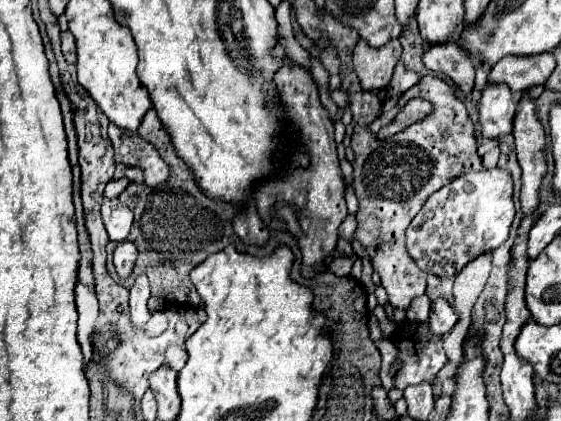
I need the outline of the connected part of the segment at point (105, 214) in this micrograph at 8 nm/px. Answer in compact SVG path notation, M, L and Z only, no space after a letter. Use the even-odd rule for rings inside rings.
M105 199L101 205L101 217L111 241L121 243L127 239L133 225L133 213L127 205L123 205L119 199Z

